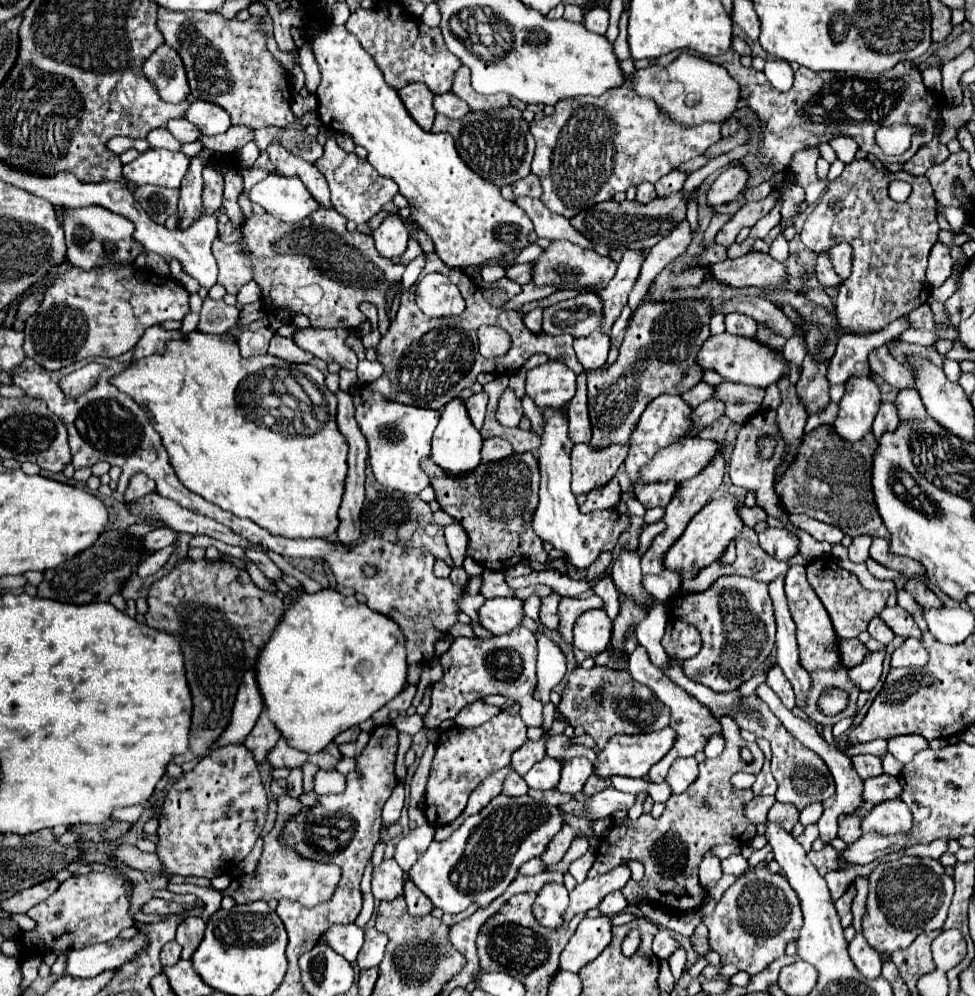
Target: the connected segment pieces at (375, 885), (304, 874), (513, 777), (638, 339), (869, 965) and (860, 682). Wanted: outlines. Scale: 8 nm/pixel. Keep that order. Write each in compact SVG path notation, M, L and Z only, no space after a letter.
M393 858L383 860L373 870L371 892L375 900L393 900L403 892L403 882L405 882L405 872L399 868L399 864Z
M284 794L277 798L277 805L275 826L263 838L265 846L263 846L263 854L261 854L261 860L259 860L255 872L233 878L231 886L227 890L223 890L223 896L231 896L237 904L251 904L251 902L257 902L257 900L267 902L271 898L275 898L275 900L291 898L291 900L299 900L305 906L321 904L321 902L325 902L325 900L329 900L333 896L333 892L337 888L337 882L341 878L341 870L335 864L323 864L323 862L301 858L291 846L279 844L279 840L277 840L278 833L297 812L302 810L302 804L298 798Z
M511 772L503 782L503 794L507 794L507 796L523 796L523 794L527 794L525 780L517 772Z
M681 300L673 304L647 302L639 306L627 326L617 362L611 368L587 372L589 418L593 430L589 446L627 444L631 430L653 398L659 394L683 394L701 382L703 370L697 366L695 356L709 338L709 320L709 302L701 300Z
M859 930L855 938L849 942L849 956L857 970L867 978L877 978L881 974L881 956L877 950L869 946L863 932Z
M875 650L869 652L867 658L863 658L863 662L859 666L853 666L849 670L849 678L861 688L861 690L873 690L873 686L879 682L881 678L881 670L883 670L883 660L885 660L885 650Z

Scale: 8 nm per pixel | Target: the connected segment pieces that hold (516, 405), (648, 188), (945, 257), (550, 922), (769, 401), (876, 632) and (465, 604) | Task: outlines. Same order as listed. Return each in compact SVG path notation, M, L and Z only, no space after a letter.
M511 388L505 390L505 394L501 394L499 398L499 406L497 406L497 420L503 426L517 426L519 420L523 416L523 408L521 408L521 400L515 396L515 392Z
M645 182L645 184L641 184L641 186L637 188L637 200L639 200L639 202L647 204L647 202L651 202L653 198L657 198L657 194L655 194L655 188L653 188L653 184Z
M937 242L931 248L929 254L929 266L927 266L927 282L931 286L941 286L953 272L953 260L951 260L951 250L943 242Z
M547 882L533 902L533 916L547 928L563 924L563 912L569 904L569 892L563 884Z
M769 386L765 390L765 400L763 400L763 408L777 408L779 402L781 402L781 394L779 394L779 388L777 386Z
M873 618L871 622L869 622L869 634L871 634L871 638L875 638L877 642L881 642L881 644L889 644L891 640L893 640L893 636L895 634L891 634L891 630L881 622L881 618Z
M463 596L463 598L459 598L459 608L465 612L465 614L469 614L471 616L471 620L473 622L479 622L477 620L477 610L479 610L479 606L485 602L485 598L483 596Z

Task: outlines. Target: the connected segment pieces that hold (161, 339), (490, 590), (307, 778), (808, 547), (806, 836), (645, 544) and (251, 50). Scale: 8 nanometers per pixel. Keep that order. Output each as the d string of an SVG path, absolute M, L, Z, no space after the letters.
M155 324L145 330L143 338L135 346L133 360L139 360L143 356L151 356L155 352L161 352L165 348L165 342L171 338L181 338L179 330L165 330L161 324Z
M485 570L483 572L483 586L479 588L479 592L485 598L497 598L497 596L513 596L513 588L507 586L507 582L503 580L501 572L493 572L493 570Z
M305 764L305 766L301 766L301 770L303 770L303 790L311 792L313 790L313 778L315 778L315 772L319 768L315 764Z
M798 530L795 535L799 538L799 553L808 560L814 560L830 553L832 545L828 542L819 542L807 532Z
M811 824L811 826L805 828L805 832L803 832L801 836L797 836L797 842L809 852L809 850L811 850L811 844L813 844L817 838L819 838L819 830L817 830L815 824Z
M655 522L655 524L649 524L649 526L645 526L645 530L641 532L641 536L639 536L639 552L641 554L645 554L645 550L651 546L651 542L653 542L653 538L657 536L657 534L661 534L665 530L665 522Z
M159 10L157 28L163 32L165 42L183 58L191 94L197 100L207 100L227 110L233 126L322 126L317 111L308 112L301 118L293 116L287 72L267 50L267 38L259 32L257 22L257 16L251 16L247 22L239 22L235 18L207 18L205 12L199 12L197 18L185 18L181 12Z

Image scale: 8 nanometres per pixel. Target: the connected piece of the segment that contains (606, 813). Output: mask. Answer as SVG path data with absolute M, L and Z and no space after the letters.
M607 788L585 800L585 820L595 822L599 818L609 818L617 810L629 810L635 802L635 794L623 794L615 788Z

